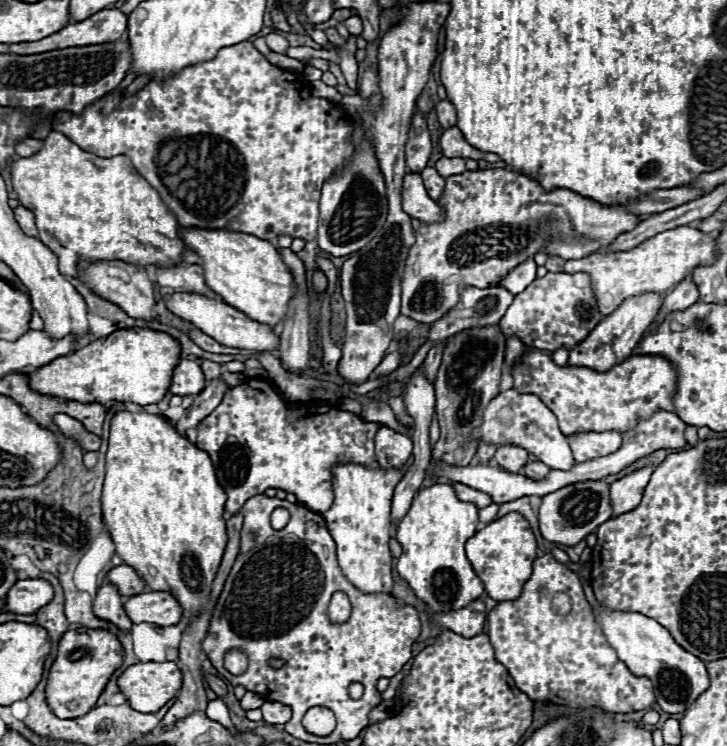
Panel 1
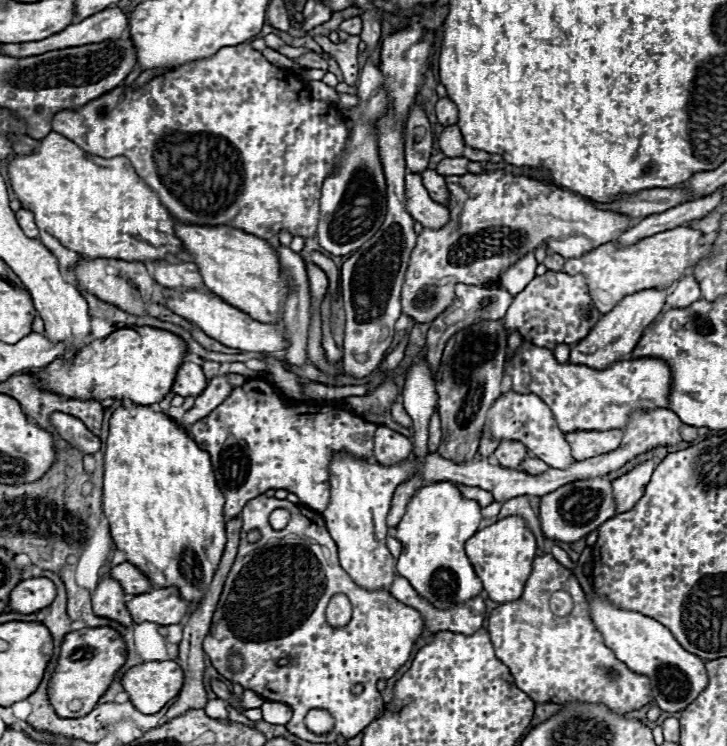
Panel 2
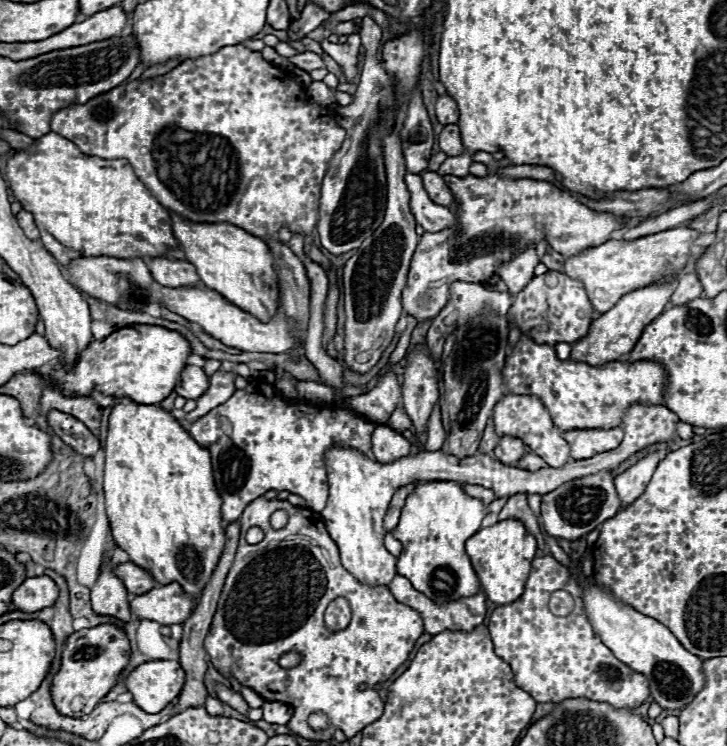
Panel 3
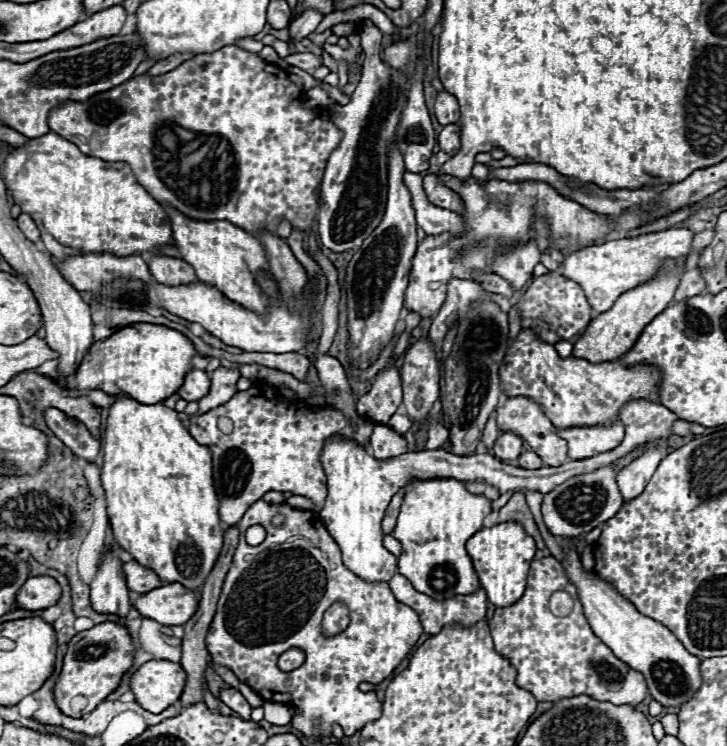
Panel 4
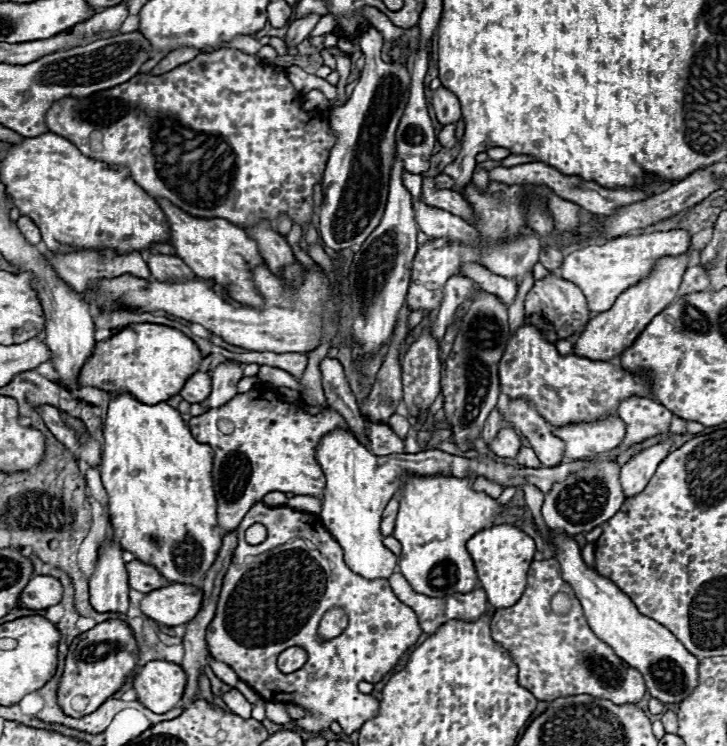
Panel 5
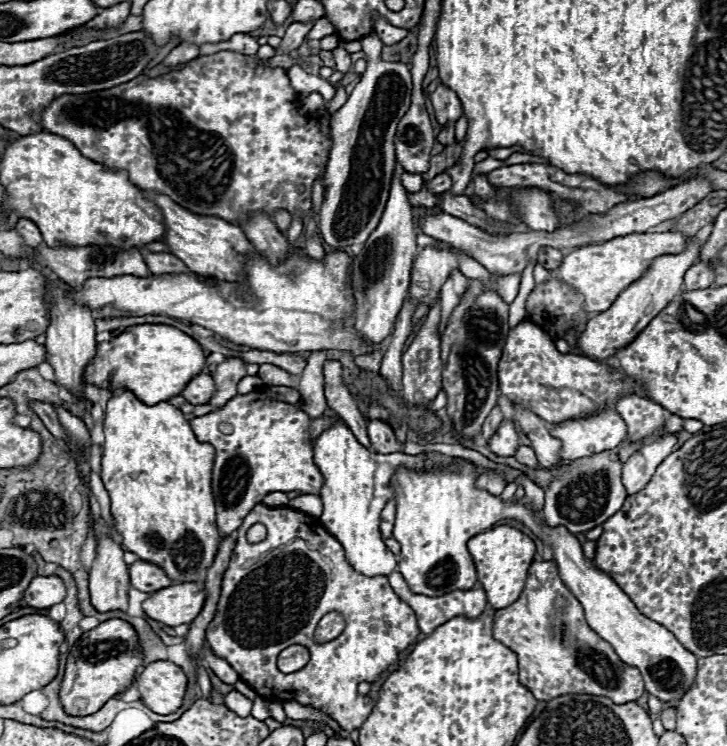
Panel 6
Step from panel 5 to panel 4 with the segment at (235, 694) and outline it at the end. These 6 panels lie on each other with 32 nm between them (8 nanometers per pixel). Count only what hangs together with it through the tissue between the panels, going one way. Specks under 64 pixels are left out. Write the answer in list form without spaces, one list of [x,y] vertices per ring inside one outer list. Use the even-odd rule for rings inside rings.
[[[220,690],[220,700],[230,706],[240,718],[248,720],[250,718],[250,710],[252,706],[246,702],[246,698],[238,692],[238,690]]]

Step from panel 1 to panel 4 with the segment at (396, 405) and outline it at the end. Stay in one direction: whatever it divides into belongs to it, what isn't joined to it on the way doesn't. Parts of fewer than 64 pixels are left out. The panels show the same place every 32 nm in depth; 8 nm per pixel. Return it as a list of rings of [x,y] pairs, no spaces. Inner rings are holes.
[[[396,412],[390,418],[388,425],[392,427],[392,429],[403,436],[412,426],[412,422],[410,418],[401,412]]]

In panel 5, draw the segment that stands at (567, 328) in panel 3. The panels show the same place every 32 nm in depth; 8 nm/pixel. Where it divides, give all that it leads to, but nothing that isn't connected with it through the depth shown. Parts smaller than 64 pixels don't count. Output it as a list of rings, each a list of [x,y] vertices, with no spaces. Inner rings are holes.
[[[550,274],[544,280],[538,280],[534,284],[534,288],[526,296],[524,310],[526,310],[524,324],[536,326],[550,342],[564,340],[572,334],[580,334],[584,330],[586,322],[592,318],[592,312],[586,308],[584,294],[572,282],[566,282],[554,274]]]

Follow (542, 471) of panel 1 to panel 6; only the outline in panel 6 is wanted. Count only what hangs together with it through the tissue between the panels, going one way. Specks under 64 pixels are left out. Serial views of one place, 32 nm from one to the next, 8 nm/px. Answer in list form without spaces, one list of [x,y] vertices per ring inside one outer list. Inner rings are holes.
[[[518,446],[518,450],[516,450],[514,458],[516,458],[518,462],[526,464],[526,466],[538,466],[538,460],[536,460],[534,450],[532,450],[530,446]]]

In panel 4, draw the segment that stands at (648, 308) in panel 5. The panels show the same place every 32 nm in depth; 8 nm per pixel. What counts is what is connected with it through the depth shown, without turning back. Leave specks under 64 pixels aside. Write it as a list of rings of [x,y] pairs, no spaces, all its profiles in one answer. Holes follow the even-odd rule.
[[[668,258],[668,262],[660,266],[660,274],[656,274],[652,282],[644,282],[644,286],[636,286],[636,290],[624,292],[614,302],[612,310],[598,314],[588,324],[588,330],[574,342],[576,348],[572,350],[572,354],[576,358],[584,358],[590,362],[608,362],[626,354],[634,346],[636,338],[642,334],[644,326],[648,326],[648,322],[652,322],[652,318],[658,316],[672,302],[672,294],[676,292],[676,286],[680,284],[682,272],[684,272],[684,262],[672,262]]]

